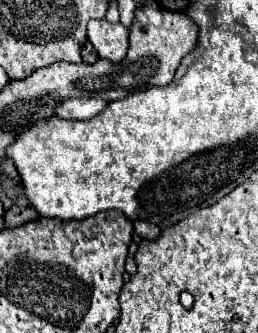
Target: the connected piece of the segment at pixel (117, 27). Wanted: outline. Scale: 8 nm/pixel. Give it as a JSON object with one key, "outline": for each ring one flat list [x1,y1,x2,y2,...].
{"outline":[[90,20,88,40,92,42,100,58,108,58,110,62,122,62,128,50,128,28,120,22,112,24,108,20]]}

